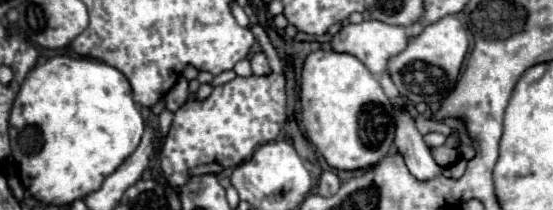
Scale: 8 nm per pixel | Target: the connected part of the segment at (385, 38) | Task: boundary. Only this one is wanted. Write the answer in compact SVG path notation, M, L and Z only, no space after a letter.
M364 20L360 24L346 24L332 36L332 50L356 56L372 74L386 72L386 60L406 48L408 34L402 26L382 24L378 20Z

